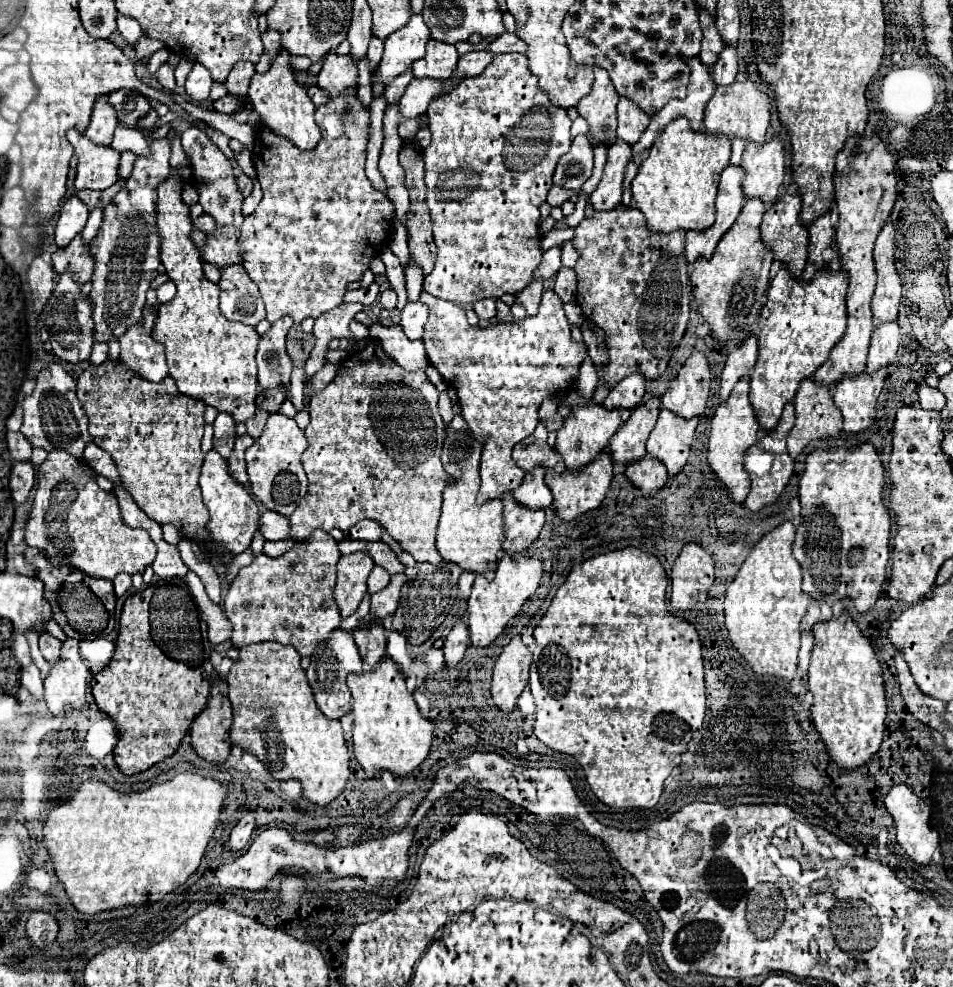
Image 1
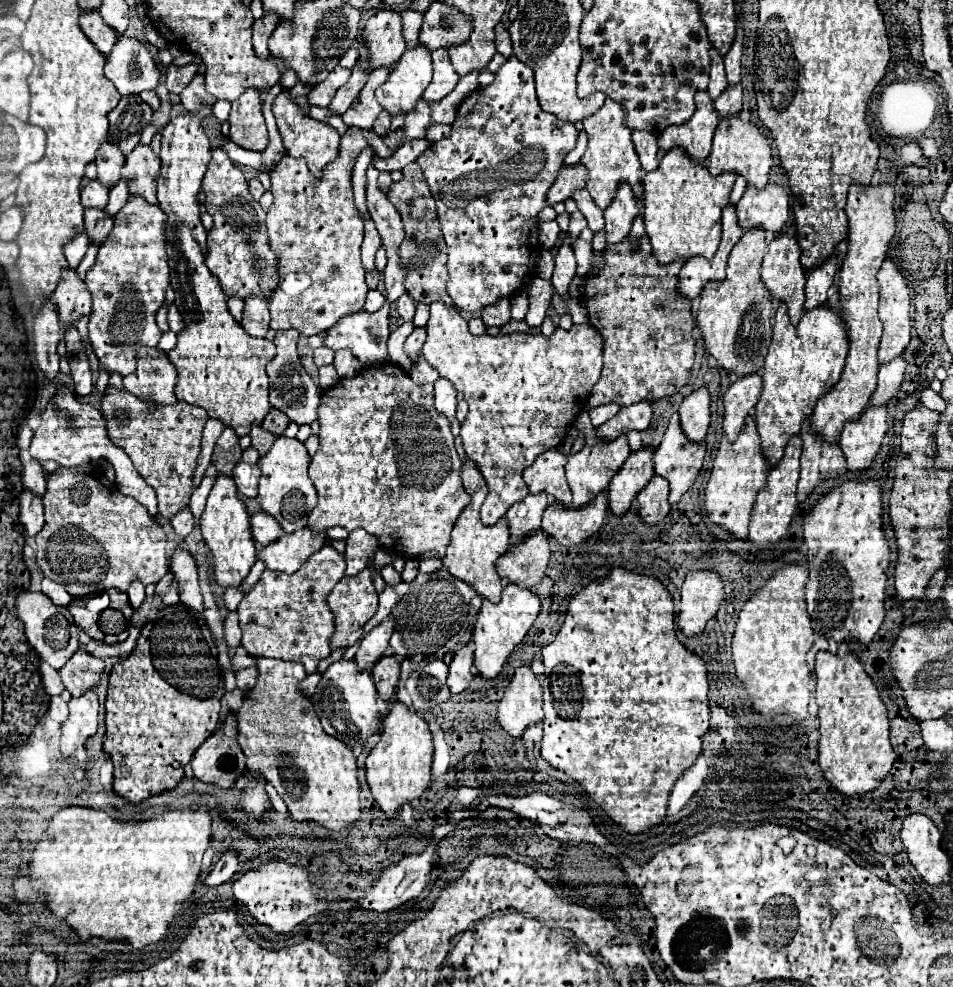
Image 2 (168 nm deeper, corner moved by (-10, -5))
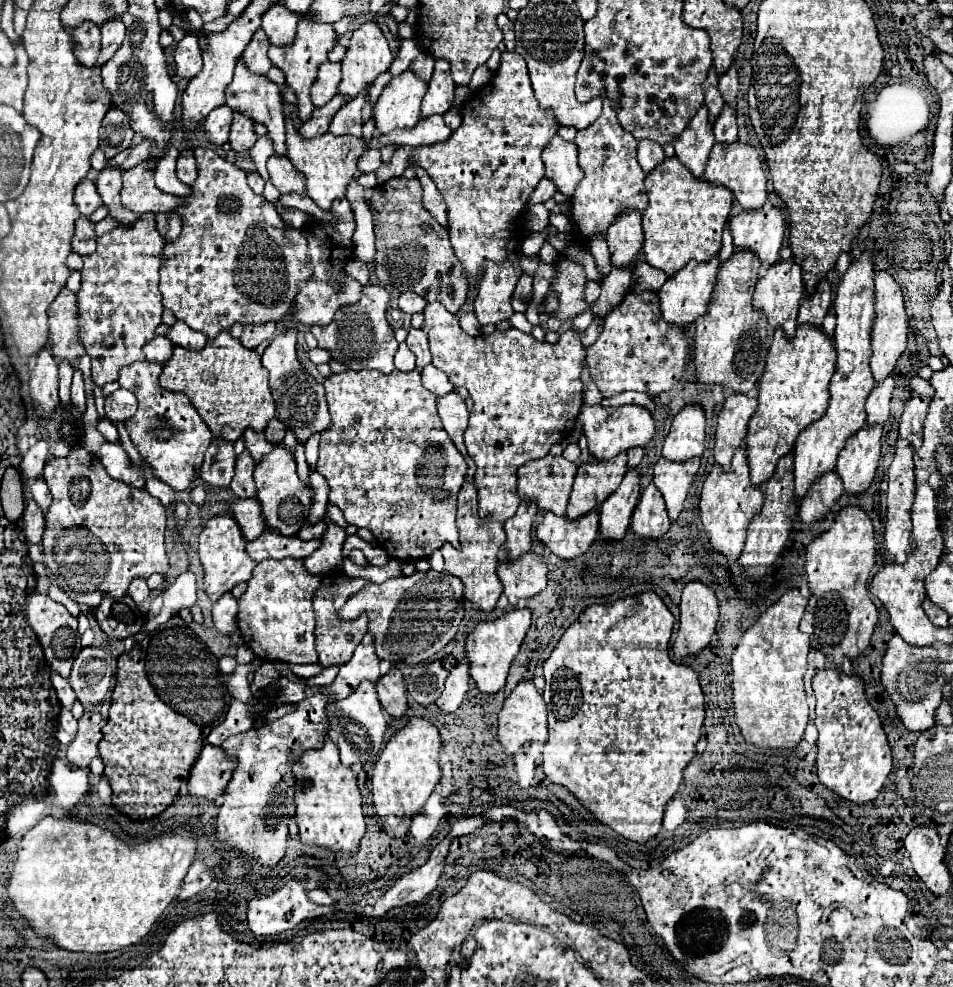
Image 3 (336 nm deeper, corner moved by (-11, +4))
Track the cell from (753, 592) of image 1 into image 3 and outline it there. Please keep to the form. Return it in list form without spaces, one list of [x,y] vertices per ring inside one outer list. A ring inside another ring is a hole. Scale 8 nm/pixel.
[[[787,589],[749,629],[743,631],[731,657],[735,719],[743,737],[761,749],[797,747],[809,721],[803,677],[811,645],[809,635],[799,631],[805,605],[807,599],[799,589]]]

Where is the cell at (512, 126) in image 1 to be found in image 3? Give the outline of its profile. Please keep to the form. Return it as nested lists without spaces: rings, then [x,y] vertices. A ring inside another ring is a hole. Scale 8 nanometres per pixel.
[[[501,53],[501,65],[495,71],[491,83],[469,97],[469,101],[463,105],[461,115],[463,121],[459,129],[453,131],[447,141],[423,147],[399,147],[391,161],[377,169],[377,179],[385,183],[393,177],[399,177],[407,169],[409,157],[429,173],[447,205],[449,241],[463,265],[463,279],[469,289],[477,289],[477,275],[489,261],[505,263],[509,259],[507,245],[511,243],[517,227],[523,227],[523,213],[527,209],[529,197],[537,183],[545,177],[541,161],[543,147],[547,147],[547,143],[557,135],[561,125],[555,123],[555,115],[551,115],[551,111],[539,107],[531,91],[527,63],[519,53]]]

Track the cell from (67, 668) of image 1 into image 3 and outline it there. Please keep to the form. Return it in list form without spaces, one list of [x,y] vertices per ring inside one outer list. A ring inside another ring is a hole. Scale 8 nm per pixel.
[[[97,709],[85,711],[79,719],[79,731],[73,743],[67,747],[69,763],[77,767],[89,767],[91,759],[99,755],[97,743],[101,741],[101,715]]]

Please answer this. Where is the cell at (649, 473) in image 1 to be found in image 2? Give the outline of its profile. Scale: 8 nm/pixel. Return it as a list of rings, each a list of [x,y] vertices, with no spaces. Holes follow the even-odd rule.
[[[654,476],[646,484],[646,488],[636,496],[638,514],[644,524],[656,526],[668,516],[670,504],[668,504],[666,496],[668,496],[668,484],[660,476]]]

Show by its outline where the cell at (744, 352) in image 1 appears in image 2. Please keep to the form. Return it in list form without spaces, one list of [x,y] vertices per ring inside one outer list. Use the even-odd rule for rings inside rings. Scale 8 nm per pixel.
[[[760,374],[738,378],[724,396],[724,436],[734,442],[738,438],[738,432],[744,426],[746,416],[754,414],[754,406],[762,392],[762,378]]]

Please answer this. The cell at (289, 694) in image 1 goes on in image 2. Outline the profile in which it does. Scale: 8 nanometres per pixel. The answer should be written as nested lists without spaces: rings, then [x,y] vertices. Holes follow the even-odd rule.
[[[258,658],[256,666],[258,682],[248,694],[244,694],[244,704],[236,712],[240,732],[238,744],[246,756],[248,770],[264,774],[264,778],[276,788],[278,796],[286,802],[292,820],[316,822],[318,826],[324,826],[332,832],[352,828],[360,820],[360,788],[356,780],[356,758],[340,740],[328,736],[322,730],[312,702],[300,694],[298,682],[306,676],[302,664]]]

